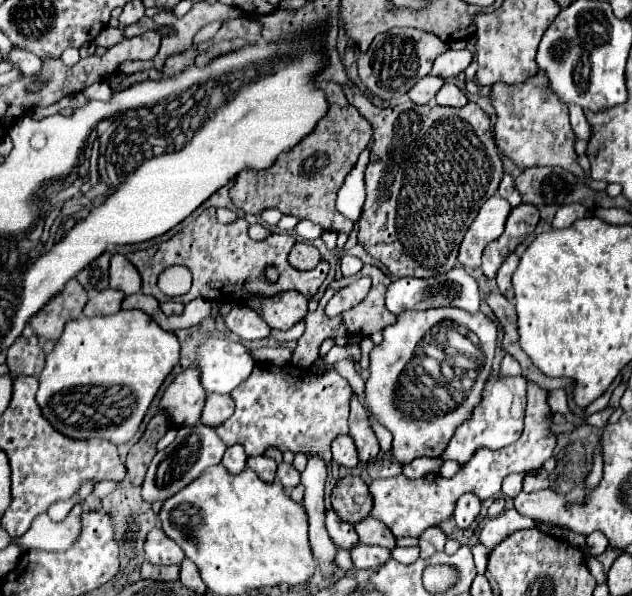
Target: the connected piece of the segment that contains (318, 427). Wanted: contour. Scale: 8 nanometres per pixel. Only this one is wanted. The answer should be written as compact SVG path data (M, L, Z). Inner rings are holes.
M262 364L252 370L246 382L232 390L230 396L236 402L236 410L226 422L216 426L216 434L226 446L242 444L248 456L258 456L268 446L278 446L282 452L318 454L330 464L330 442L338 434L348 432L348 410L354 394L350 382L336 370L310 374L294 364Z

